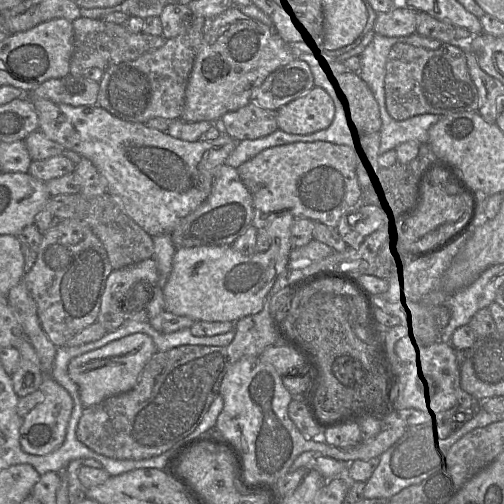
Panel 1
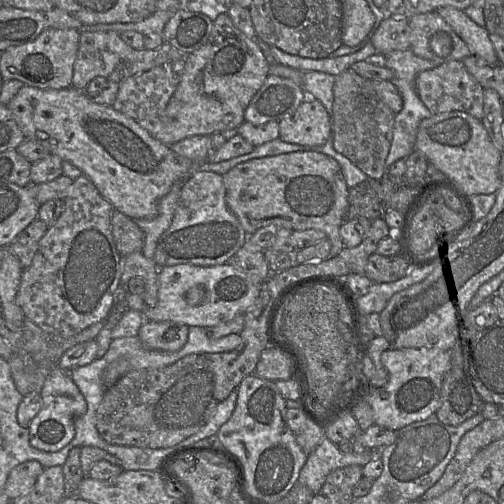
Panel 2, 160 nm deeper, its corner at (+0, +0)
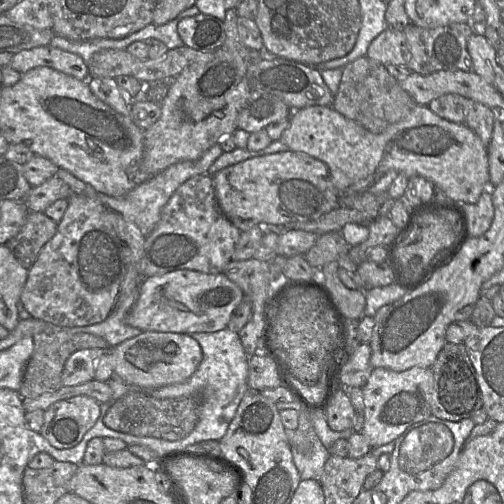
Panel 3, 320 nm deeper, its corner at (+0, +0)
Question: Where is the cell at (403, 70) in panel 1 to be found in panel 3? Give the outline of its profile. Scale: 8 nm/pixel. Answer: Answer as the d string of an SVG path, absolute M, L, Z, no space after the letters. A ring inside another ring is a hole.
M458 94L443 95L432 100L428 107L445 120L469 127L488 147L497 121L494 110Z

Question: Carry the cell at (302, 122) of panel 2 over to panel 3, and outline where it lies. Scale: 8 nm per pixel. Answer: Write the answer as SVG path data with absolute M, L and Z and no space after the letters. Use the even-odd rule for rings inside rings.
M415 105L404 119L377 134L344 117L332 106L309 106L292 111L289 126L279 140L291 151L303 152L323 161L329 168L332 182L340 196L369 190L388 171L407 177L424 177L450 198L448 202L452 206L460 209L460 204L477 203L482 193L489 188L488 154L481 139L466 125L445 120L424 105Z

